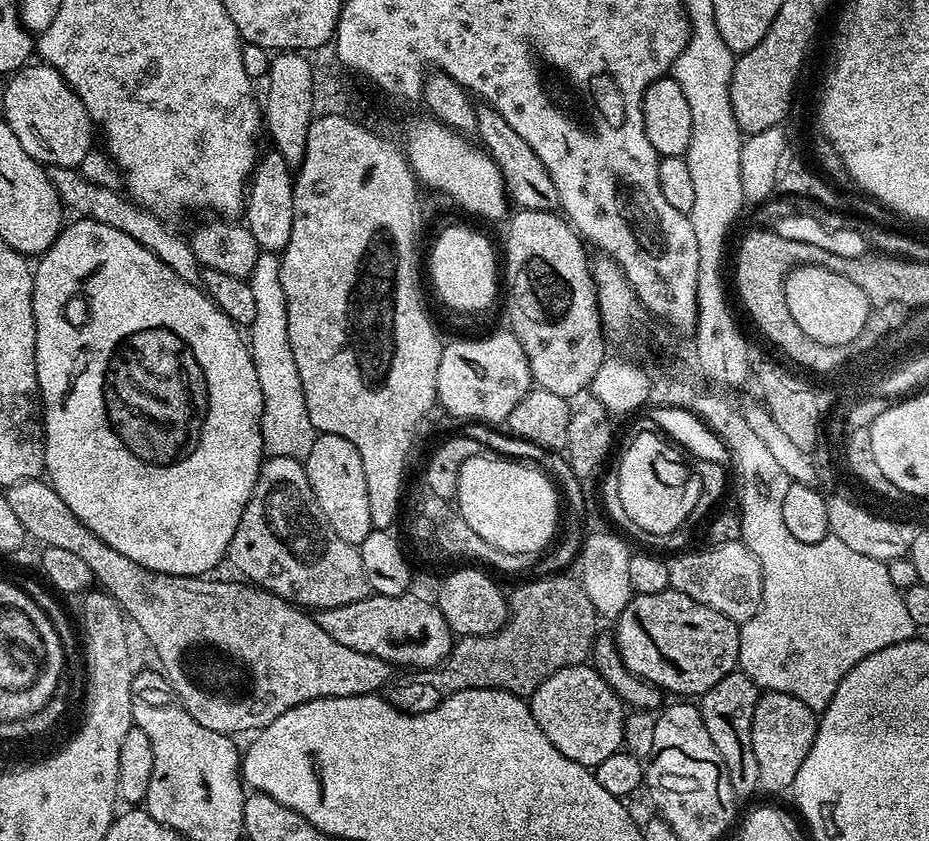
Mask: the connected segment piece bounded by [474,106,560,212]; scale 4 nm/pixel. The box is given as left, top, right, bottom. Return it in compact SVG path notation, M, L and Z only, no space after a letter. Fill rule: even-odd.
M480 106L476 108L476 127L475 135L480 135L483 147L487 149L493 160L500 167L500 173L504 176L504 187L510 197L511 203L517 209L525 208L526 210L540 210L550 212L560 208L560 199L558 190L554 190L554 182L550 174L542 166L538 154L526 146L504 118L493 108Z

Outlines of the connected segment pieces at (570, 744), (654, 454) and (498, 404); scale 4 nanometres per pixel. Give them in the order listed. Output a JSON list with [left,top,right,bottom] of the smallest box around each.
[[530,663,625,770],[614,431,700,537],[436,330,534,421]]

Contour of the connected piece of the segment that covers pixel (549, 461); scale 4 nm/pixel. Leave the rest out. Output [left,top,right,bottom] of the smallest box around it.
[492,434,585,578]

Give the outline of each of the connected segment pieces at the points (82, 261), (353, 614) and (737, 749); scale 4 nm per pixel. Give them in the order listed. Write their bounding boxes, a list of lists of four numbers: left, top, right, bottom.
[[32,218,266,576],[315,594,454,670],[698,670,761,798]]

